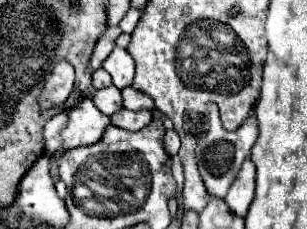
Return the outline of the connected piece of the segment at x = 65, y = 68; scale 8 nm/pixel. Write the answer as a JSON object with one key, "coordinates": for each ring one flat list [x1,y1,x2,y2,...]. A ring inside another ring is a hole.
{"coordinates":[[56,62,46,76,44,90,40,94,40,106,52,108,62,104,74,88,74,68,68,62]]}

